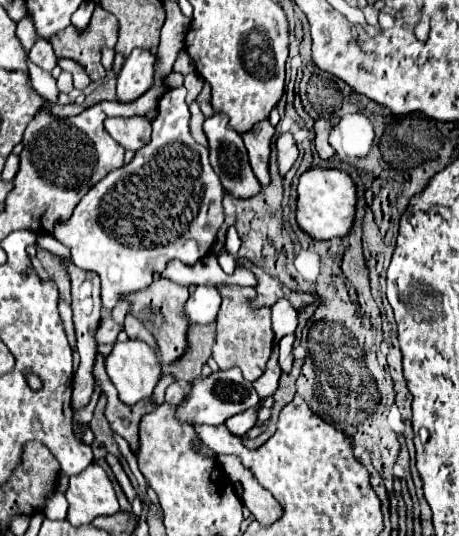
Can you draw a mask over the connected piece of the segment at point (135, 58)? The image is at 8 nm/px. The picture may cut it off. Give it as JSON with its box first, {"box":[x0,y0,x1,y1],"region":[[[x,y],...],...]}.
{"box":[117,48,155,102],"region":[[[137,48],[133,50],[125,62],[121,72],[117,74],[117,100],[133,102],[137,96],[143,96],[155,80],[155,56],[149,50]]]}

